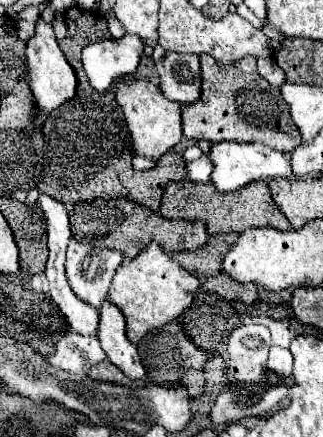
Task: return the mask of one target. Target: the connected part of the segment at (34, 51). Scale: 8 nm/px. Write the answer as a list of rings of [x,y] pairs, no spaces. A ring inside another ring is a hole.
[[[41,19],[37,21],[37,33],[31,41],[27,41],[27,65],[29,65],[27,83],[35,97],[35,117],[31,119],[31,125],[33,125],[33,129],[39,131],[43,127],[45,119],[49,117],[49,113],[59,109],[65,101],[73,99],[75,91],[77,91],[75,69],[67,63],[63,51],[59,49],[51,23],[43,23]]]

